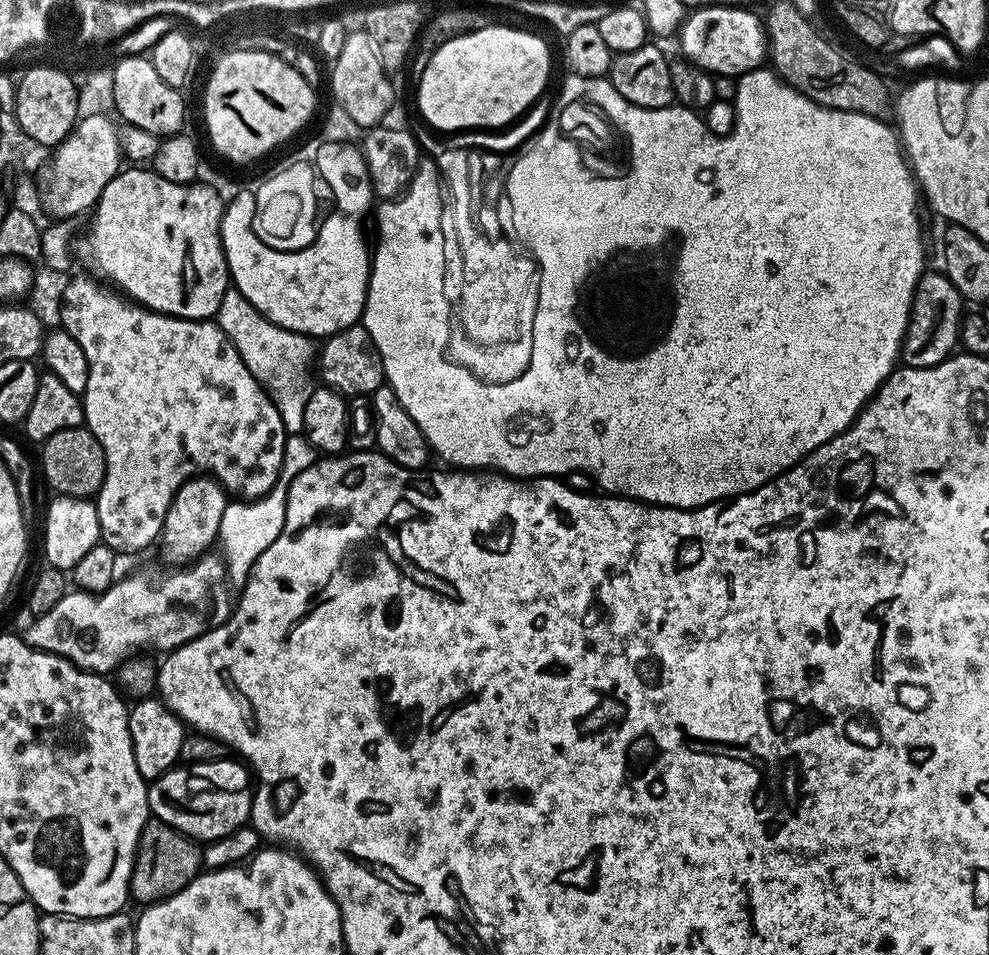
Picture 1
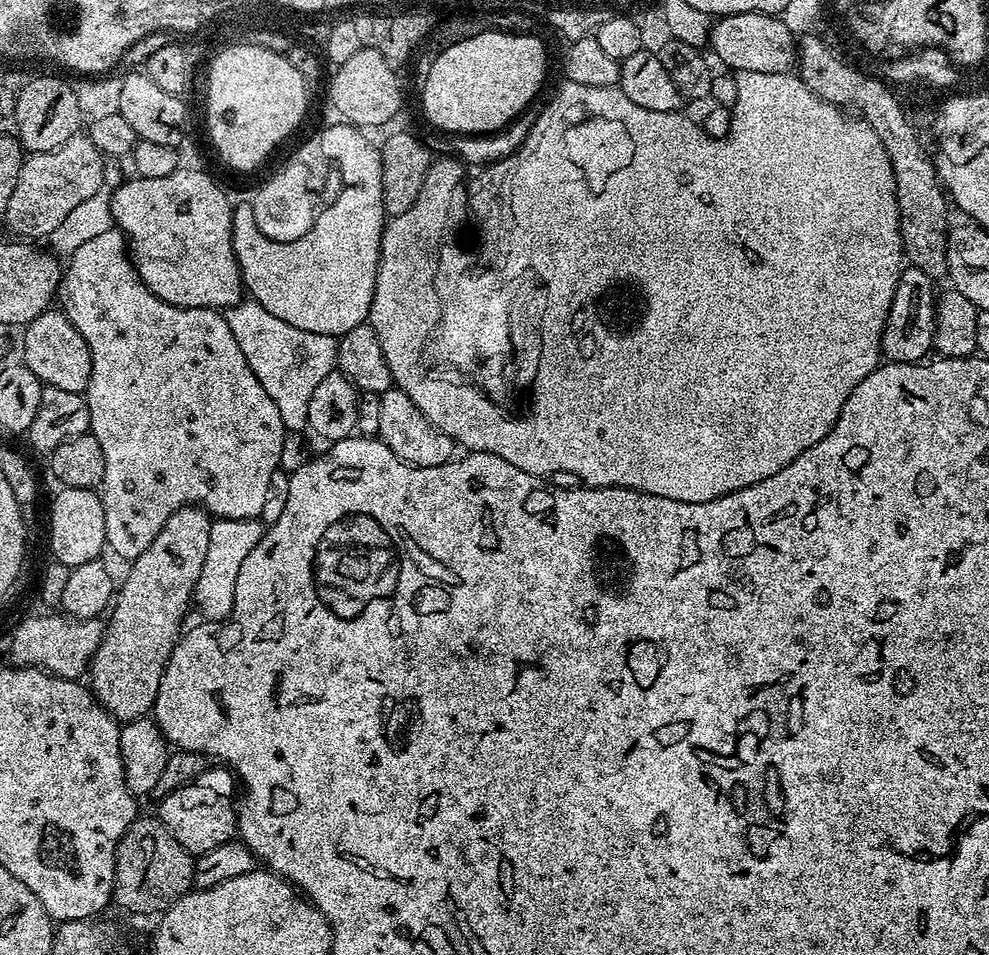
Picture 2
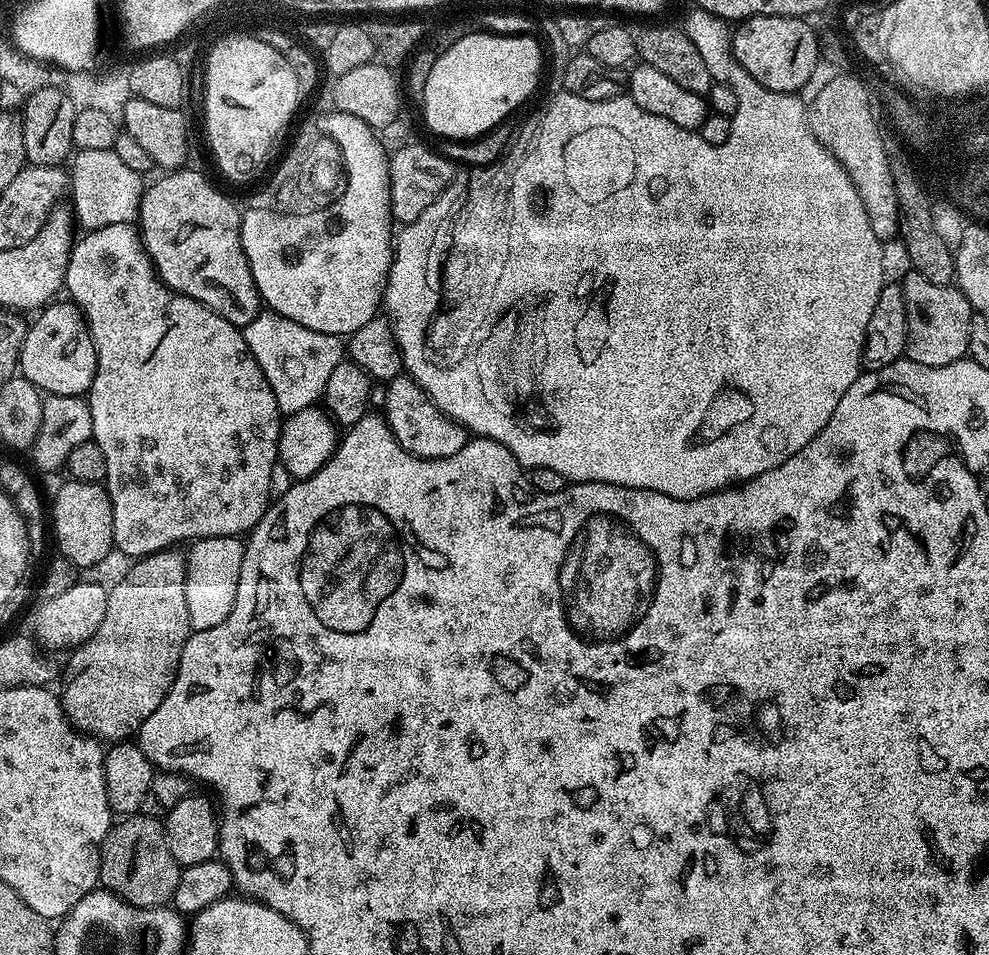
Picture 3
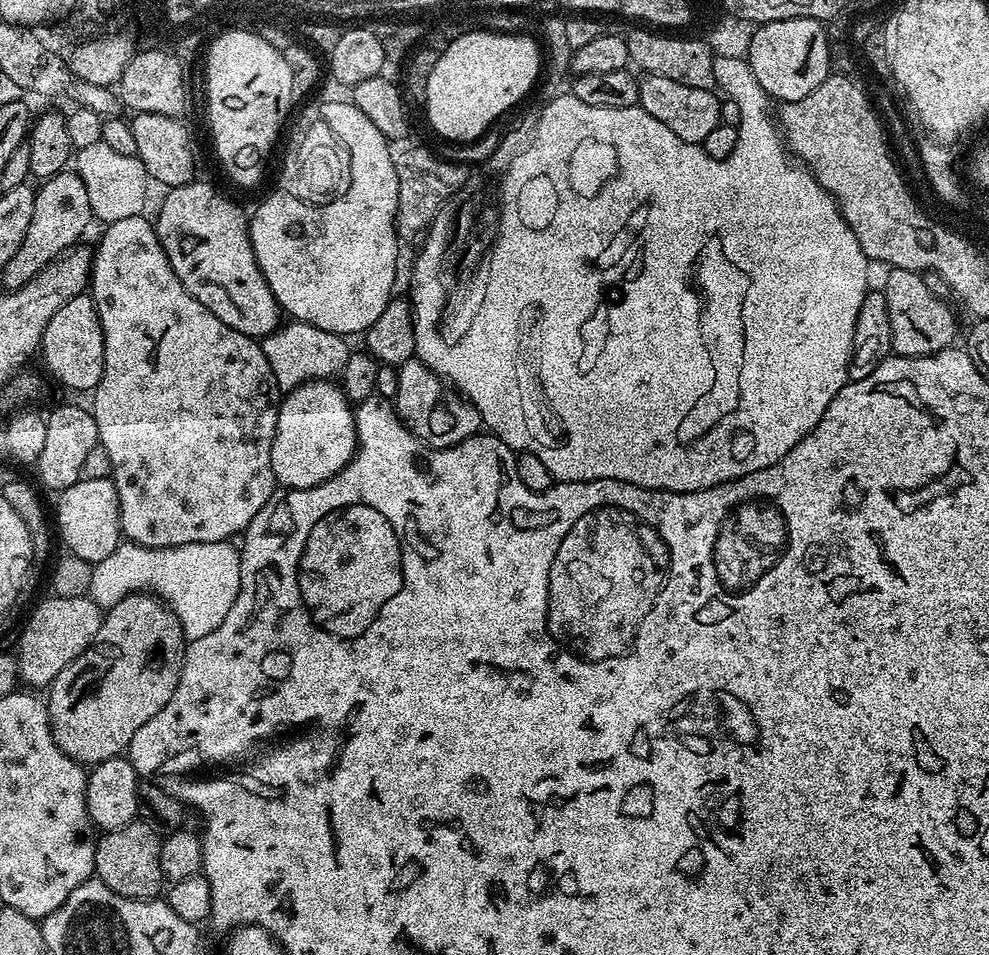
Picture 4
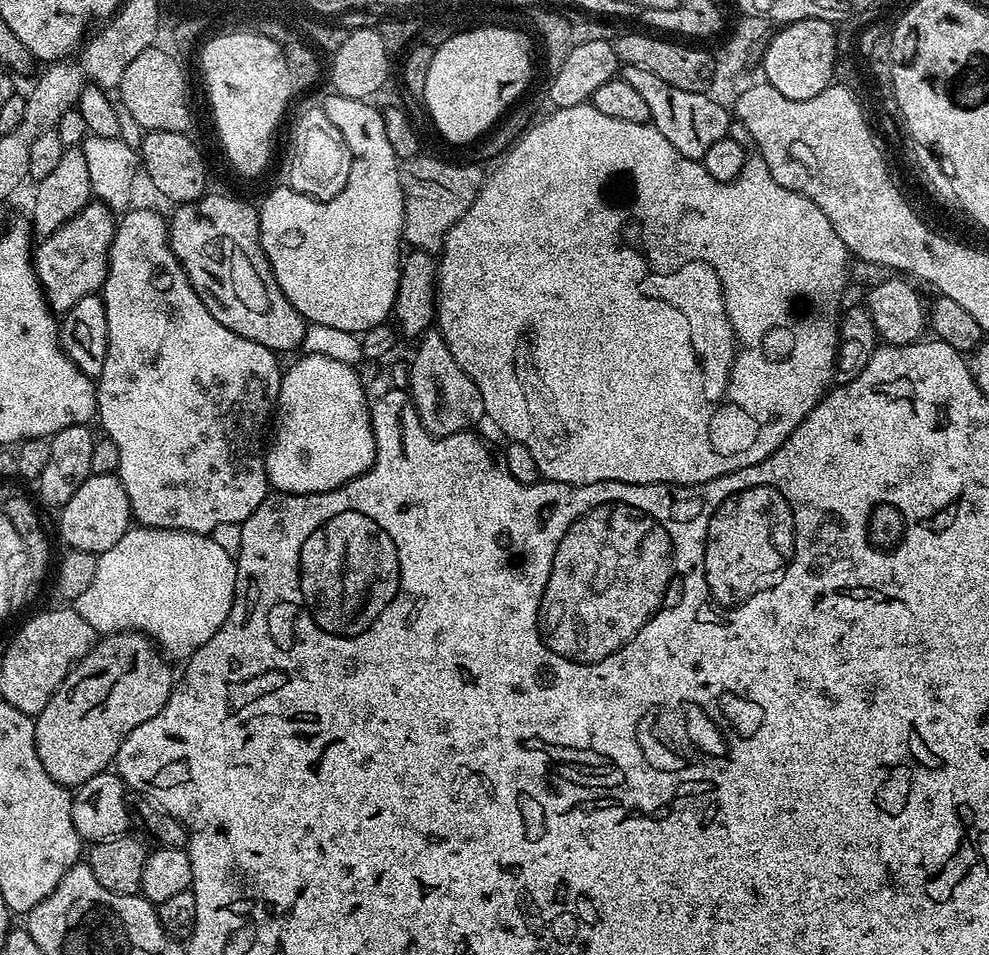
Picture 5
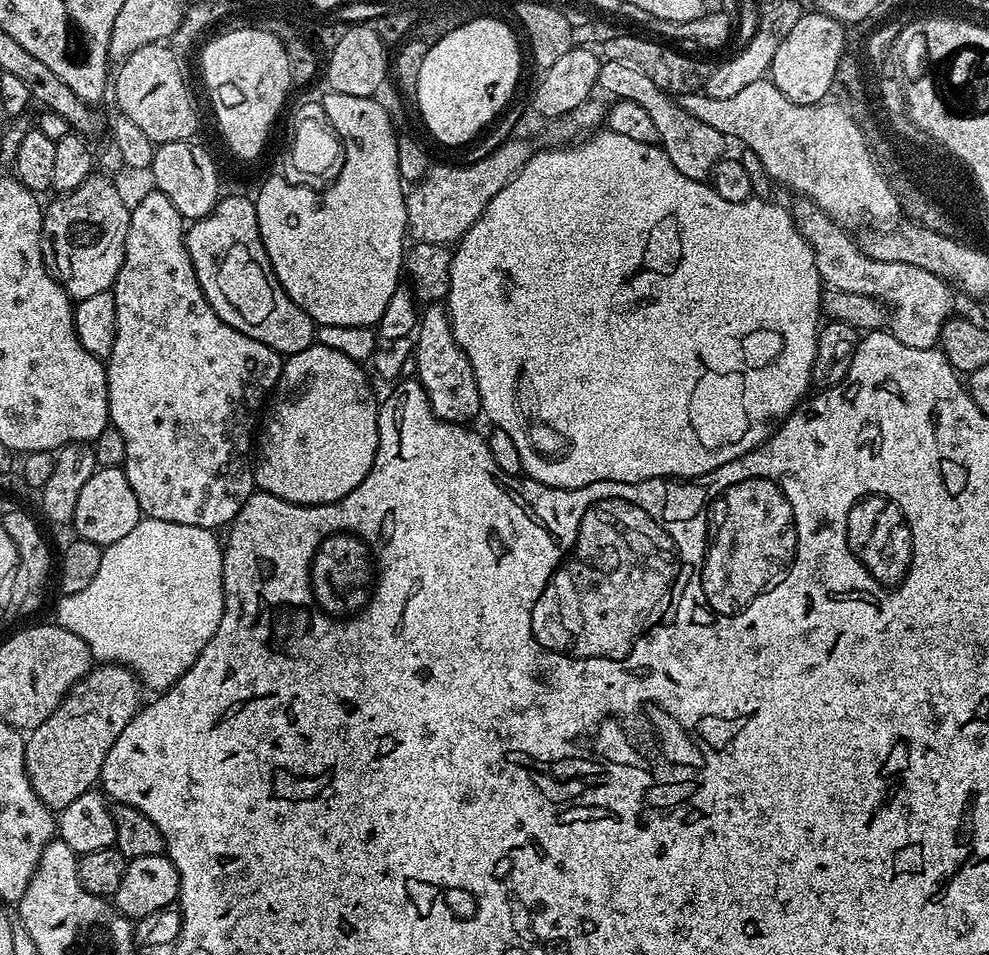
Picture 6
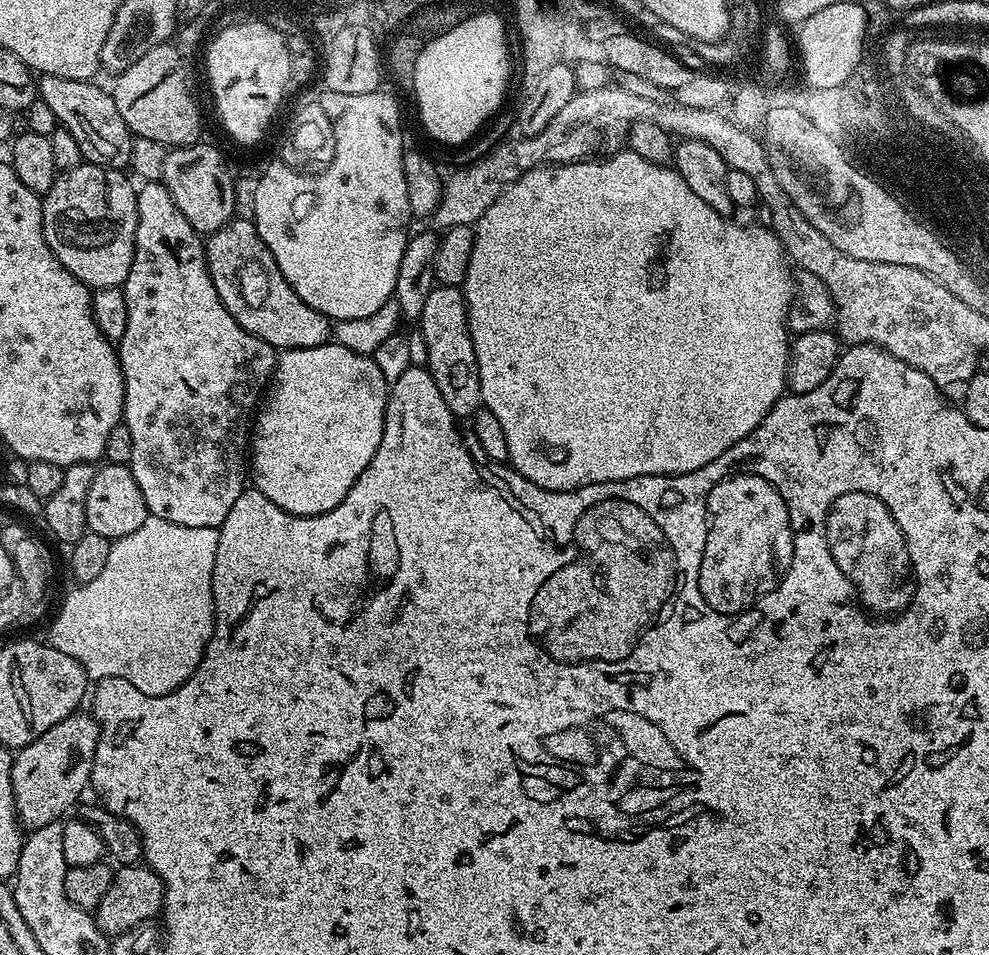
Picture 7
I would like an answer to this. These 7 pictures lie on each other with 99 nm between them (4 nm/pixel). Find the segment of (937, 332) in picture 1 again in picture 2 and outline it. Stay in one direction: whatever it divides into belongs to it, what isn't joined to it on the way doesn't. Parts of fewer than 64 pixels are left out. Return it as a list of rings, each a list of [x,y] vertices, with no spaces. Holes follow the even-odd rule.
[[[908,266],[901,271],[898,286],[894,290],[894,302],[890,302],[886,326],[880,339],[880,351],[887,363],[918,364],[929,355],[928,351],[933,351],[936,342],[937,299],[937,285],[926,274],[922,274],[922,270]]]

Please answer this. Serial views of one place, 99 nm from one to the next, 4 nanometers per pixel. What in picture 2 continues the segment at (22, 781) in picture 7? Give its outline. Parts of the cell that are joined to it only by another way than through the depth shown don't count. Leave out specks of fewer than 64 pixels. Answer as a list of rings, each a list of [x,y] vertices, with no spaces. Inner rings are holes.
[[[199,506],[178,509],[166,520],[166,526],[158,530],[158,538],[154,538],[154,542],[150,542],[150,546],[146,546],[146,550],[142,550],[142,554],[138,554],[138,558],[127,565],[128,573],[121,584],[119,581],[118,591],[110,608],[112,621],[107,621],[104,637],[90,665],[92,695],[117,722],[143,720],[156,707],[162,674],[182,635],[185,627],[184,615],[188,612],[188,604],[190,608],[193,603],[196,583],[202,574],[202,565],[206,562],[212,522],[213,517]]]

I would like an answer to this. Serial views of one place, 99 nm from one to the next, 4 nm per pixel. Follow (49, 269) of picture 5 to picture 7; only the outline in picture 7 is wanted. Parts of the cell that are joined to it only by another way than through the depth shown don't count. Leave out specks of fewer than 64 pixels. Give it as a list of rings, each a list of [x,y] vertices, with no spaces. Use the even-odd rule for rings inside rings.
[[[82,162],[76,168],[61,171],[54,186],[50,186],[50,190],[42,196],[44,237],[50,250],[55,254],[56,260],[62,262],[62,266],[90,290],[119,288],[130,274],[138,226],[137,189],[134,184],[132,188],[133,181],[124,175],[119,168]]]

